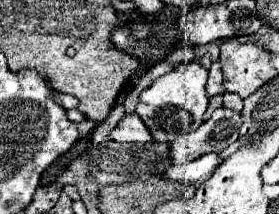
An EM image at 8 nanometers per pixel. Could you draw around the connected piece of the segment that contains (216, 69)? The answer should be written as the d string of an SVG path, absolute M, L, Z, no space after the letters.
M214 62L210 68L210 78L208 78L208 96L216 96L216 94L224 94L224 84L222 84L222 70L220 70L220 62Z

